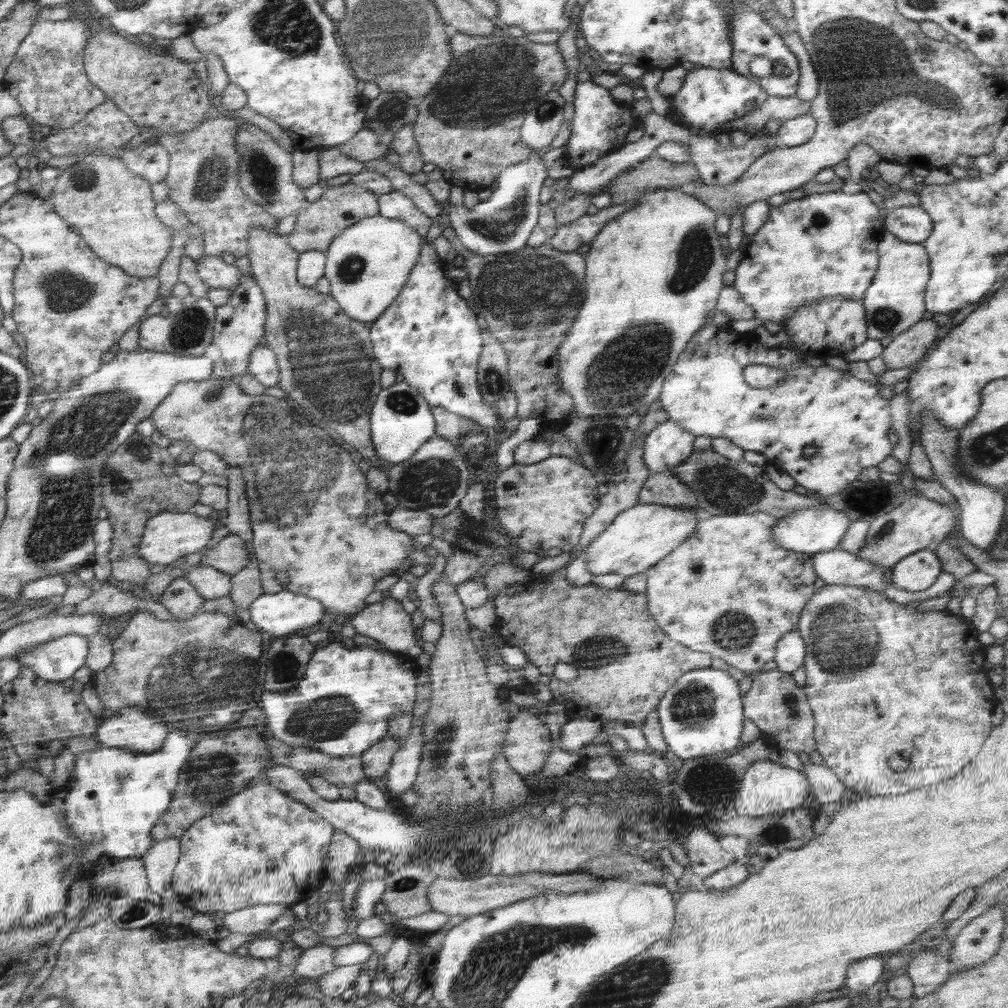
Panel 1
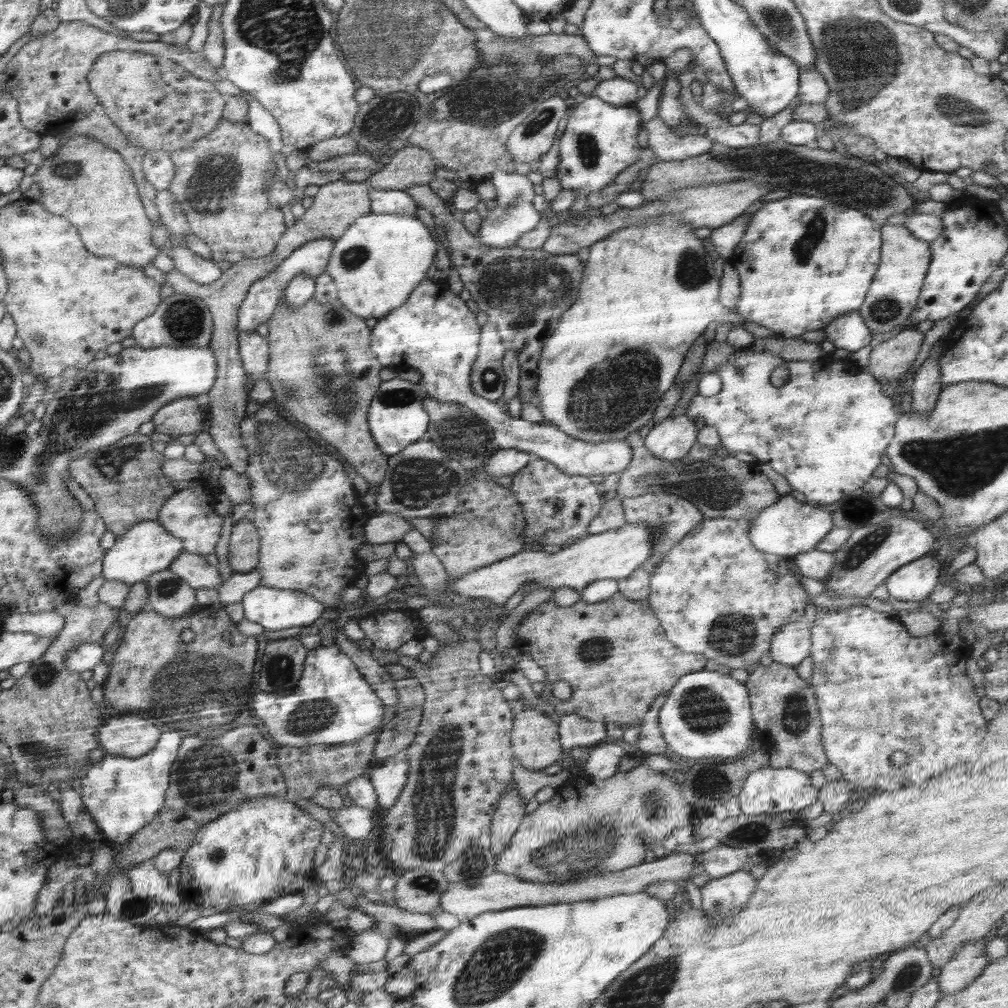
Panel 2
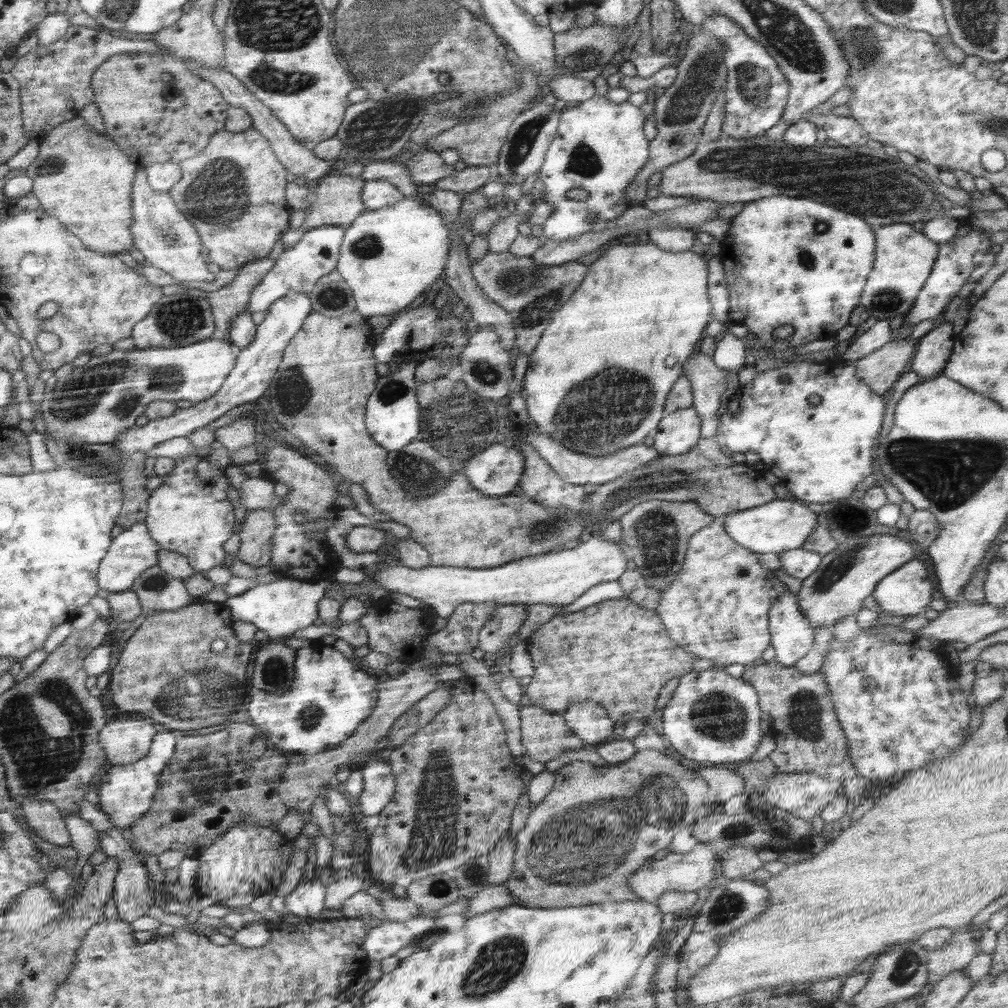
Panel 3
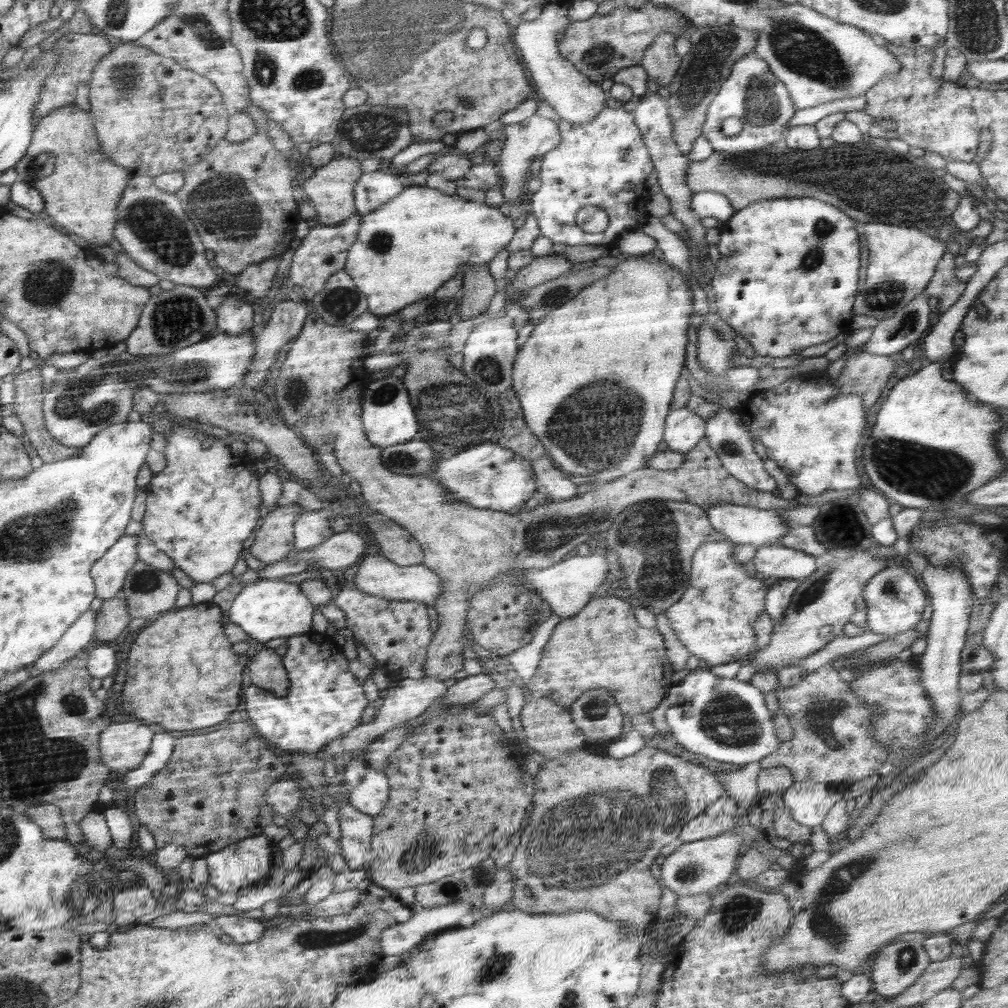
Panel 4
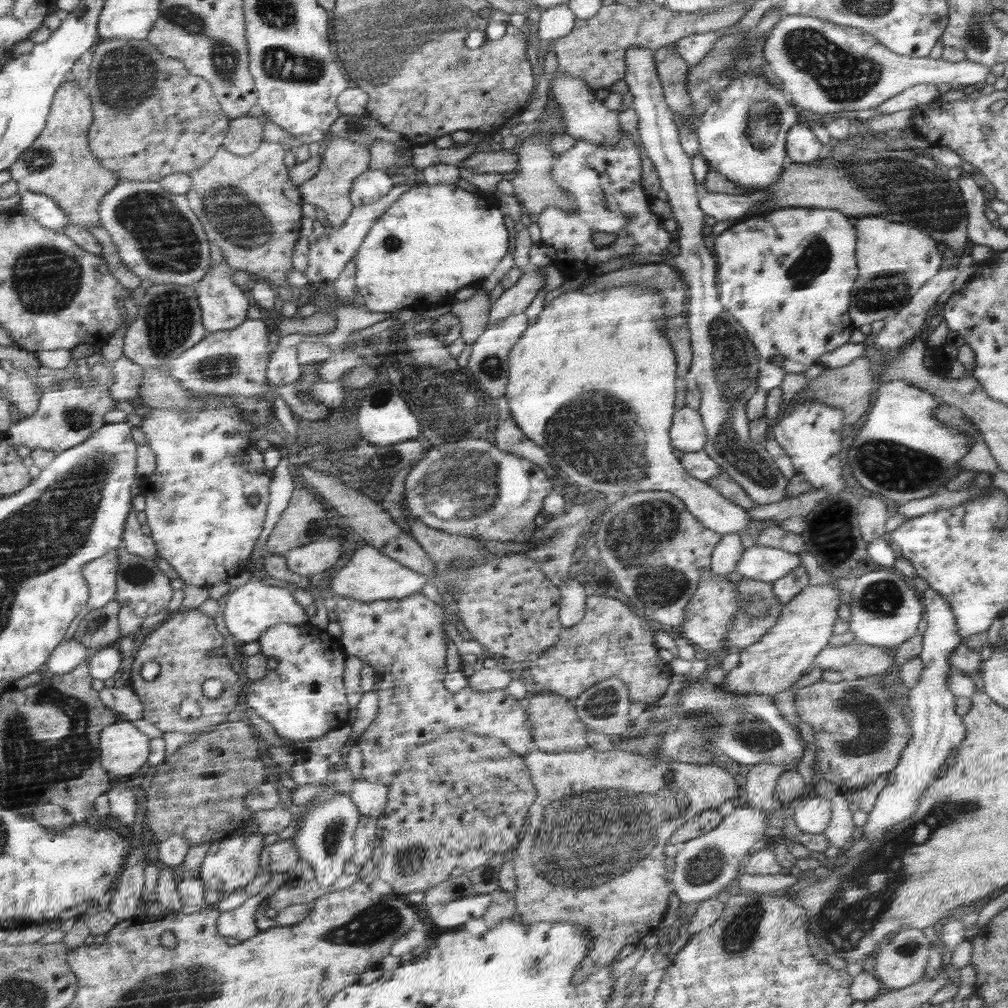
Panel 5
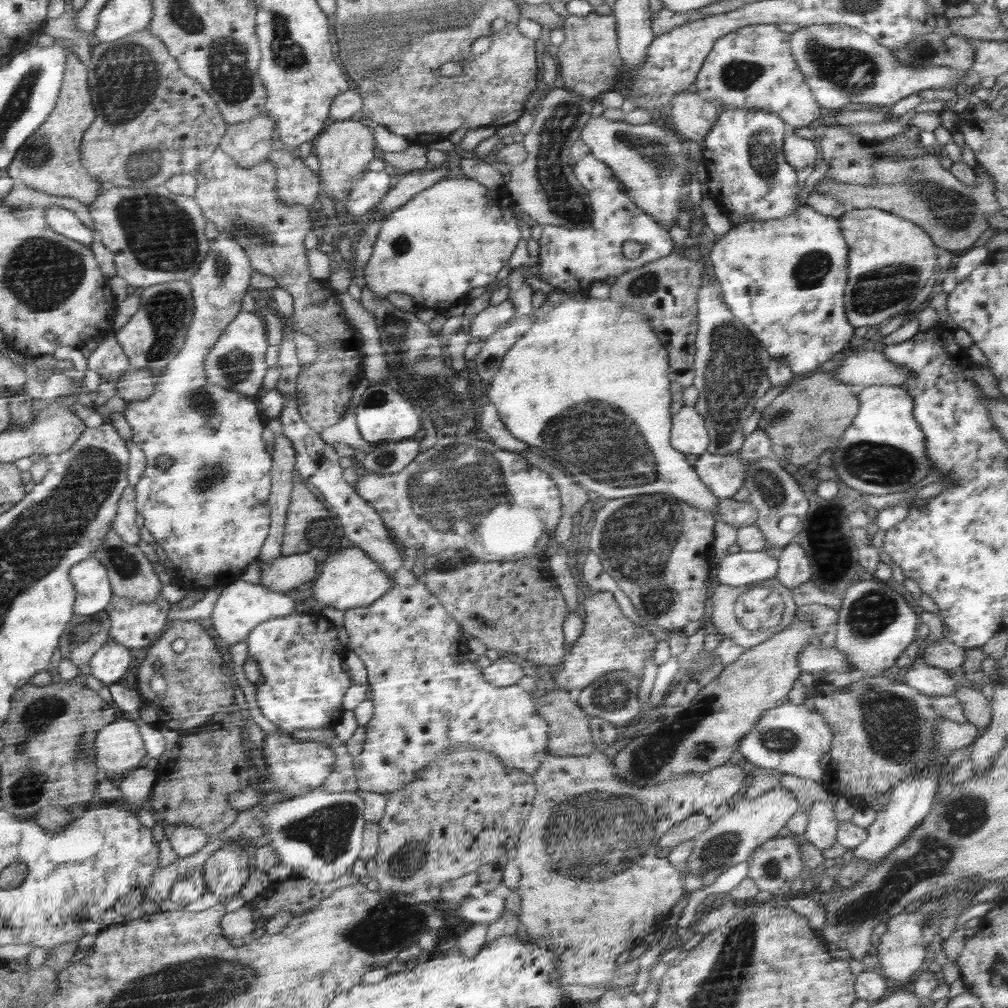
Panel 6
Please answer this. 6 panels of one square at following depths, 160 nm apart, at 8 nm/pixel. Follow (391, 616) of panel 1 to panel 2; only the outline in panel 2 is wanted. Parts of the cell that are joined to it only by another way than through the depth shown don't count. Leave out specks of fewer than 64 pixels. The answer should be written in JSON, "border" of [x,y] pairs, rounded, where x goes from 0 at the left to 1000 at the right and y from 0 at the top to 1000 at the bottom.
{"border":[[[405,606],[399,607],[375,607],[375,611],[369,613],[367,610],[356,615],[357,623],[362,627],[362,633],[367,633],[370,637],[370,645],[391,646],[401,638],[409,634],[418,633],[413,629],[415,615],[405,611]]]}

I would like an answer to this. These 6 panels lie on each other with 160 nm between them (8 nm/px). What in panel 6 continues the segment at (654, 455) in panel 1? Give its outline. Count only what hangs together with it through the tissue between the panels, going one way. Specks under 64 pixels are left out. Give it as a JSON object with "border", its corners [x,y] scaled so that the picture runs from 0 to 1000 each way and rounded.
{"border":[[[679,402],[667,415],[667,443],[679,450],[696,451],[701,449],[705,434],[700,417],[688,403]]]}

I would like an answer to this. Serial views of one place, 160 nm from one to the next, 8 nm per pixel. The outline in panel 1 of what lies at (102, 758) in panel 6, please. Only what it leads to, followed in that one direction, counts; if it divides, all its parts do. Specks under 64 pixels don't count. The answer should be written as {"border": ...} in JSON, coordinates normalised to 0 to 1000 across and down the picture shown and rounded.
{"border":[[[127,701],[109,710],[94,725],[93,731],[98,738],[121,742],[134,746],[151,747],[161,742],[167,728],[183,724],[183,716],[155,718],[154,712],[147,712],[138,702]]]}

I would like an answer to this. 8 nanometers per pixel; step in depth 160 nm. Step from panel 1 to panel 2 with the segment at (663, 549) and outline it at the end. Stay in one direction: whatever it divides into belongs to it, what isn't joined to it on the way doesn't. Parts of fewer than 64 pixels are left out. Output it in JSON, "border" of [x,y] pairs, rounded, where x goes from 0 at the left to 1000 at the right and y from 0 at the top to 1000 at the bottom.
{"border":[[[631,519],[631,521],[621,520],[611,526],[596,530],[580,531],[575,534],[574,538],[559,543],[551,549],[531,546],[524,542],[523,545],[510,552],[459,569],[453,574],[446,574],[443,577],[443,584],[456,591],[484,593],[498,606],[495,611],[498,616],[505,609],[504,603],[501,603],[501,597],[523,577],[529,577],[532,582],[548,581],[550,585],[563,581],[576,588],[583,579],[590,575],[625,572],[631,565],[639,563],[642,554],[646,552],[650,539],[650,534],[646,532],[649,532],[647,527],[639,519]]]}

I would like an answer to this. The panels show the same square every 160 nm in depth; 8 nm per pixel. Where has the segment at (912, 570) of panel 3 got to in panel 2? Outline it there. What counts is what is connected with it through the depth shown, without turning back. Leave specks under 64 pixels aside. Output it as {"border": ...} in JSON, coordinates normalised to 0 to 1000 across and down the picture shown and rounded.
{"border":[[[914,552],[885,568],[876,578],[885,595],[917,596],[931,582],[933,559],[927,553]]]}

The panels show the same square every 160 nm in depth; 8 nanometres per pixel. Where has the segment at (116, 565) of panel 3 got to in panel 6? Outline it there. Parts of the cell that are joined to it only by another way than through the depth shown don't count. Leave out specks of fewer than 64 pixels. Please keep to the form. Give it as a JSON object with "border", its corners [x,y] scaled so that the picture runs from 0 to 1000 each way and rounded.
{"border":[[[87,553],[79,558],[79,562],[70,562],[69,572],[74,580],[75,589],[79,589],[79,593],[74,595],[74,609],[87,611],[106,603],[113,586],[106,563],[102,559],[93,553]]]}

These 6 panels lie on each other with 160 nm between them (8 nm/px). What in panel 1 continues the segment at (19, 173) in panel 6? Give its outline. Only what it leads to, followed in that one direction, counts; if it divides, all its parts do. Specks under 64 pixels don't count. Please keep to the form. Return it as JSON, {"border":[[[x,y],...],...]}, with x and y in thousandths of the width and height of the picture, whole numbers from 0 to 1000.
{"border":[[[86,153],[75,158],[74,163],[63,168],[53,181],[55,185],[49,198],[56,208],[60,208],[60,212],[63,212],[63,216],[67,216],[67,220],[71,220],[71,224],[79,228],[83,236],[87,236],[87,244],[91,242],[91,248],[95,248],[99,256],[107,256],[108,261],[138,276],[156,275],[159,272],[159,264],[163,264],[163,260],[167,260],[167,252],[171,252],[171,226],[155,214],[154,185],[132,172],[122,157]]]}

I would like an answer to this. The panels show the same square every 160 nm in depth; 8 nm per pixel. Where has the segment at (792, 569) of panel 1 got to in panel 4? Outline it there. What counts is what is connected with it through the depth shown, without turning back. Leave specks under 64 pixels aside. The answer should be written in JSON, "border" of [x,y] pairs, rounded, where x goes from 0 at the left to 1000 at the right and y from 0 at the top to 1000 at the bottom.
{"border":[[[706,535],[704,538],[699,538],[686,557],[686,579],[682,587],[659,607],[669,624],[667,635],[677,638],[686,649],[693,652],[701,663],[736,655],[736,651],[750,645],[752,637],[750,637],[747,621],[749,613],[760,604],[760,591],[764,587],[757,573],[742,570],[739,560],[727,555],[725,548],[728,543],[729,538],[723,535]]]}

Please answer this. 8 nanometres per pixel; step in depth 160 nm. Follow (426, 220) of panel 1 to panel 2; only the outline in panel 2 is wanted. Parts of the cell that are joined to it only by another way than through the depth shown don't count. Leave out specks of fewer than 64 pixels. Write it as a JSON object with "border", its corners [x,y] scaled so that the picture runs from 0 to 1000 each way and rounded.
{"border":[[[371,188],[368,190],[368,207],[373,212],[412,213],[415,201],[405,189]]]}

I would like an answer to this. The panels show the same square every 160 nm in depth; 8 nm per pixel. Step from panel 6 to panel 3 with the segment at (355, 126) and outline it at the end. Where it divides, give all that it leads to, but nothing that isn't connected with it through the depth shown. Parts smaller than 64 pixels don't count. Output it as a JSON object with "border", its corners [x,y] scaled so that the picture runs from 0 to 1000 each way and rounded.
{"border":[[[337,166],[327,168],[320,176],[311,183],[313,190],[309,196],[309,203],[305,208],[302,221],[296,227],[286,228],[282,236],[282,248],[289,247],[296,239],[300,238],[301,232],[308,227],[316,224],[337,223],[342,228],[364,208],[359,197],[359,176],[350,176],[337,171]]]}

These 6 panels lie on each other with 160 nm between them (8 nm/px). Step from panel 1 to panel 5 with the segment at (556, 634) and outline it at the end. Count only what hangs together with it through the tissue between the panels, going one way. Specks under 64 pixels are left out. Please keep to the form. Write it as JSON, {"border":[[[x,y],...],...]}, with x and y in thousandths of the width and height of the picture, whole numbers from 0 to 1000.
{"border":[[[599,589],[584,590],[581,598],[581,610],[578,615],[567,623],[561,623],[555,635],[551,637],[551,641],[547,641],[539,651],[523,657],[522,661],[528,667],[526,674],[532,677],[539,687],[548,687],[570,693],[588,679],[595,677],[597,673],[613,671],[625,683],[626,698],[630,696],[640,696],[642,699],[651,698],[659,688],[669,667],[666,659],[659,657],[653,651],[654,643],[647,632],[646,616],[628,605],[624,599],[619,599],[608,592],[601,592]]]}

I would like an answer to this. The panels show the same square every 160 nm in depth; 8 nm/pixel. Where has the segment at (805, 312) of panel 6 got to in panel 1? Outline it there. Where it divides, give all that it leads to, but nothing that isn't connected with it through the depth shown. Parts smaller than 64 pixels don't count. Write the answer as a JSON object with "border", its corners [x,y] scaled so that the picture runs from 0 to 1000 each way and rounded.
{"border":[[[817,190],[817,192],[804,192],[804,194],[798,194],[798,196],[785,198],[779,200],[772,205],[766,205],[762,218],[752,227],[752,230],[744,237],[741,246],[734,253],[737,257],[734,262],[729,266],[729,280],[728,284],[734,291],[735,299],[746,304],[749,308],[749,314],[756,317],[762,317],[764,319],[770,319],[770,321],[779,321],[779,317],[783,317],[787,313],[789,308],[797,306],[806,300],[807,298],[813,298],[813,296],[819,296],[820,294],[830,294],[844,296],[845,298],[855,298],[855,294],[858,294],[860,287],[864,284],[864,280],[867,278],[869,272],[869,266],[871,264],[871,251],[869,250],[869,244],[871,242],[871,236],[875,234],[875,220],[873,220],[873,206],[859,194],[861,190],[853,190],[852,192],[837,192],[837,190]]]}

